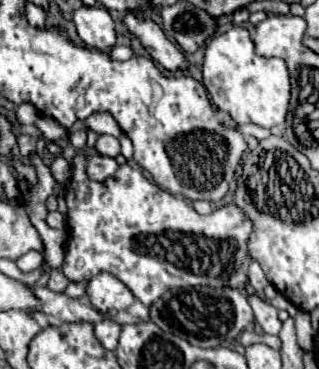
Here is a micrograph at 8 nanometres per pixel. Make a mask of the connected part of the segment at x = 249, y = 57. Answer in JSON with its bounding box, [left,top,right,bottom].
[203,26,289,128]

